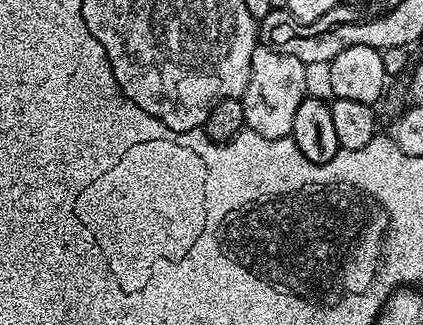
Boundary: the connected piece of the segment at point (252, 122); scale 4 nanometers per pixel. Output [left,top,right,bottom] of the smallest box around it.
[241,44,308,139]

